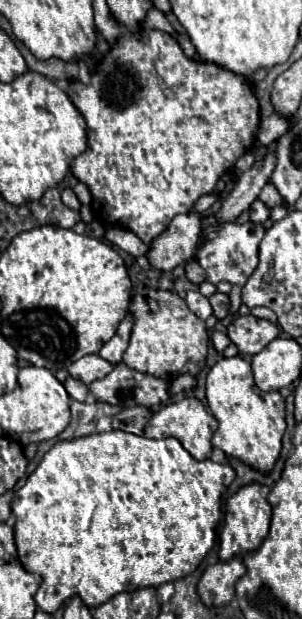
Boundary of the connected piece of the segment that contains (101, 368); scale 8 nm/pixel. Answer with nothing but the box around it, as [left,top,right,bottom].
[69,353,113,385]

